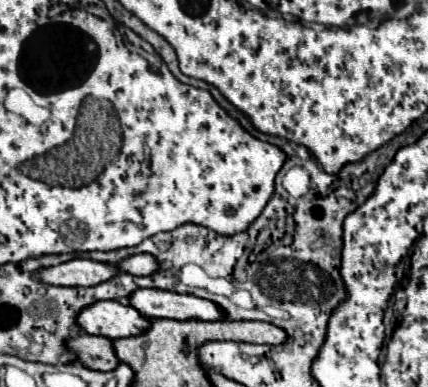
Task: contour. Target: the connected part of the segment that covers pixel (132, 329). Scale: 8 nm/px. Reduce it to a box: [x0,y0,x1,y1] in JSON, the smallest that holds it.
[75,301,149,339]

